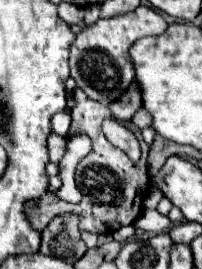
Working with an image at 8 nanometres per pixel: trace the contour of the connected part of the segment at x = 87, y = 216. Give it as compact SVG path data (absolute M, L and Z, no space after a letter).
M80 88L74 90L76 94L76 106L72 110L72 126L70 130L88 130L88 136L92 140L92 150L88 156L84 156L78 166L76 166L76 186L82 192L82 202L78 204L68 204L56 198L54 192L48 192L40 202L36 202L38 212L34 216L34 220L38 218L38 222L42 220L44 228L54 216L66 214L66 212L74 212L80 218L80 230L84 232L94 232L94 234L106 234L106 232L114 232L120 226L128 226L132 224L140 212L142 212L142 202L146 196L146 188L150 186L150 176L148 176L148 184L146 184L146 154L148 154L148 146L142 144L142 158L138 162L132 162L122 150L118 150L116 146L112 146L106 136L102 134L102 120L112 118L110 110L106 106L102 106L96 100L90 100Z

